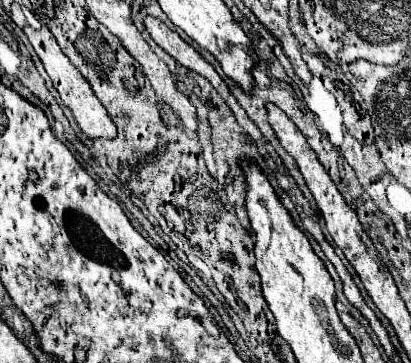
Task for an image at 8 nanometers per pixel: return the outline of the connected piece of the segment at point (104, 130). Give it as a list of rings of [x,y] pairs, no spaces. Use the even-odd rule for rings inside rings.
[[[25,19],[21,21],[21,27],[23,27],[23,31],[25,31],[29,43],[33,45],[35,53],[39,55],[39,59],[41,59],[41,63],[43,63],[43,67],[45,67],[49,79],[53,81],[55,89],[59,91],[61,101],[71,109],[71,113],[73,113],[75,121],[79,123],[81,131],[83,131],[87,137],[91,137],[91,139],[95,139],[95,137],[113,139],[117,131],[115,131],[115,125],[113,125],[111,117],[107,115],[107,111],[105,111],[105,107],[101,105],[101,101],[95,97],[95,93],[93,93],[91,85],[85,81],[85,77],[75,69],[75,65],[73,65],[73,63],[67,59],[67,55],[61,51],[61,47],[57,45],[55,37],[51,35],[51,31],[49,31],[47,27],[41,27],[41,29],[27,27],[27,21],[25,21]]]

